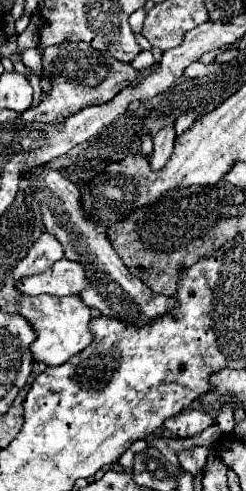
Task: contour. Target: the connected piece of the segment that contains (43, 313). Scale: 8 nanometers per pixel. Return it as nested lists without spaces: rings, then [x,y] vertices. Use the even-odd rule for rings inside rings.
[[[23,296],[19,302],[19,314],[27,318],[37,332],[37,340],[31,344],[31,354],[35,360],[47,366],[59,366],[67,362],[73,354],[79,354],[93,340],[89,320],[91,308],[79,298],[51,298],[51,296]]]

